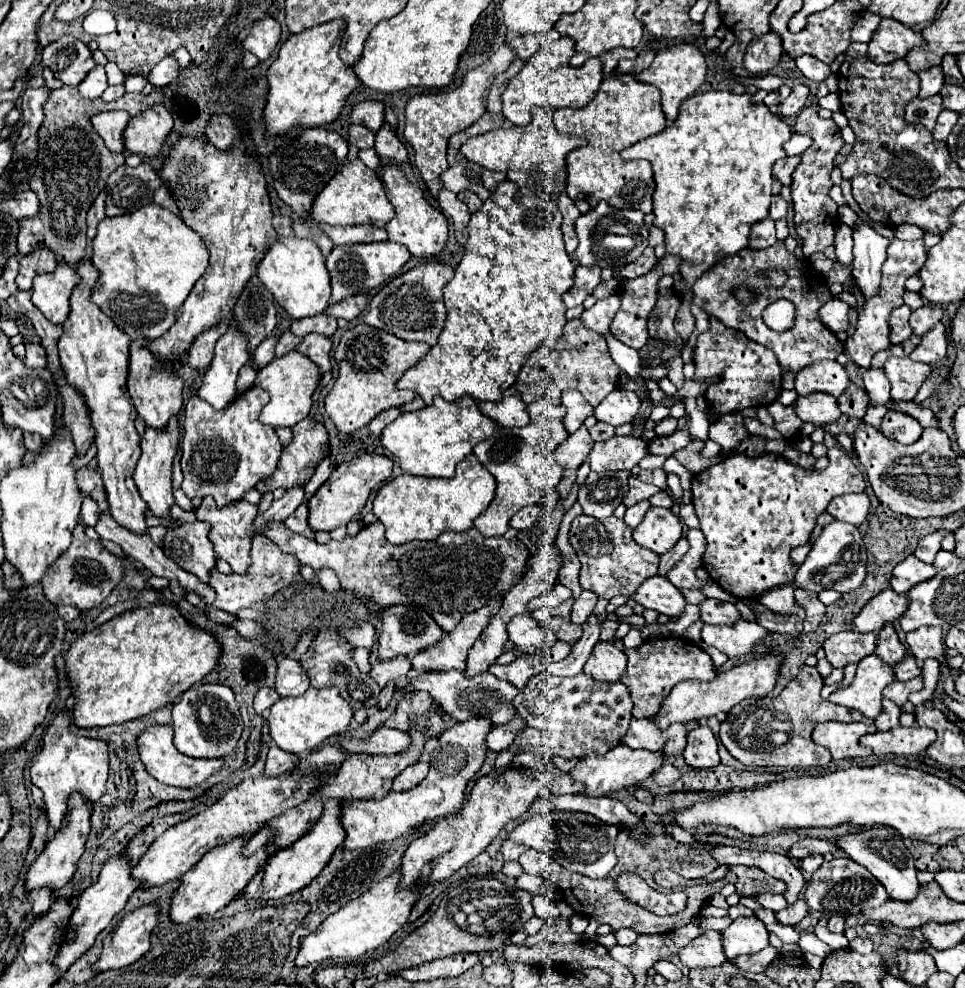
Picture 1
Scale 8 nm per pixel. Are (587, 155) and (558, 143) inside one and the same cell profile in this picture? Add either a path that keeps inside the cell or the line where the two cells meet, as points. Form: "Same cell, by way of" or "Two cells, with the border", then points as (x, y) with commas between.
Two cells, with the border (553, 111), (553, 121), (556, 130), (560, 134), (583, 136), (587, 140), (585, 146), (572, 150), (566, 156), (566, 192)

